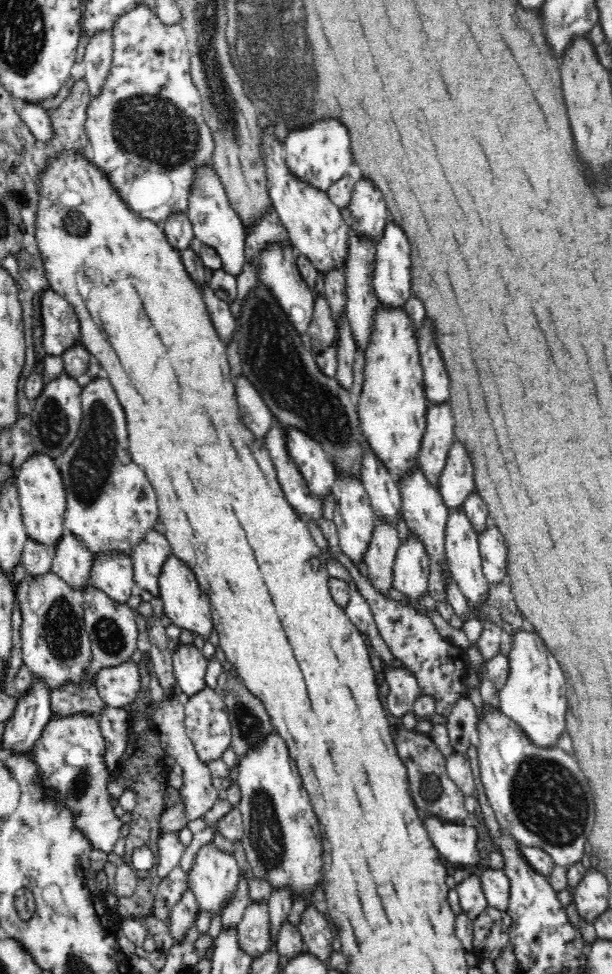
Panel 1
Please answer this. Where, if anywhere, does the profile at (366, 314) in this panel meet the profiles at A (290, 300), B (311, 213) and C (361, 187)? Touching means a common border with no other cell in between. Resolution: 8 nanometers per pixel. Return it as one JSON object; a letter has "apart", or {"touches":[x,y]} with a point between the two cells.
{"A":"apart","B":{"touches":[347,251]},"C":{"touches":[363,237]}}

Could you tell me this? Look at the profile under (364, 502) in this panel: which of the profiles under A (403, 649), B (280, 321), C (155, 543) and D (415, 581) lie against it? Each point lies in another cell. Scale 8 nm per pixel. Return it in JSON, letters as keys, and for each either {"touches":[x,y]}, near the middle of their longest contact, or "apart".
{"A":{"touches":[347,557]},"B":{"touches":[349,478]},"C":"apart","D":"apart"}

